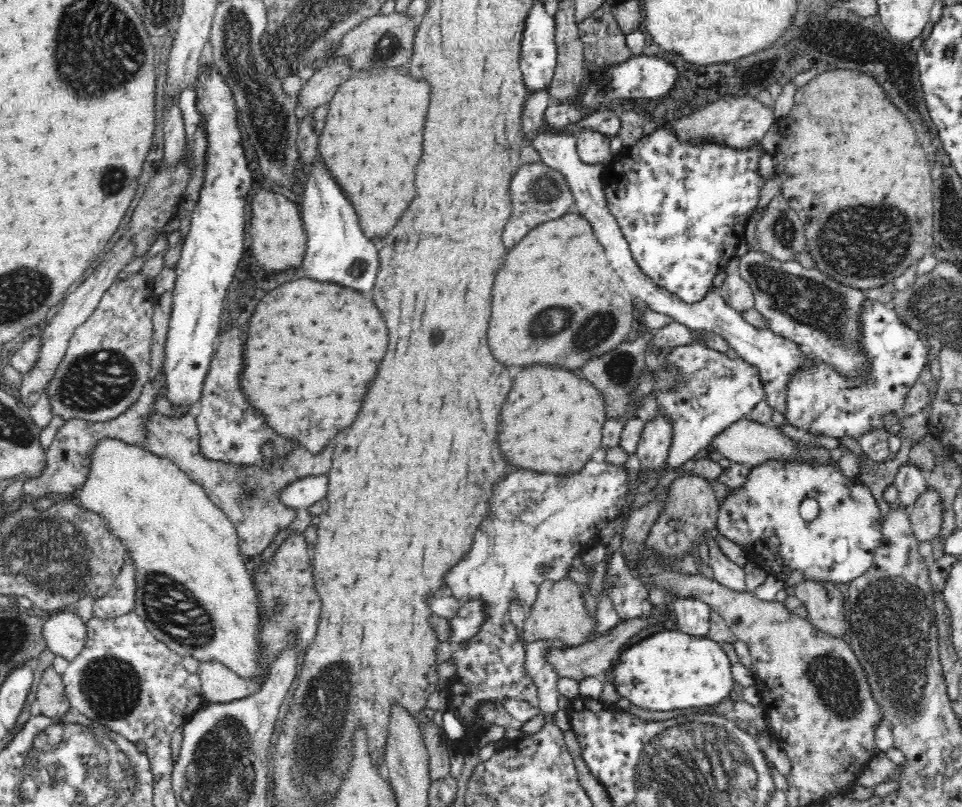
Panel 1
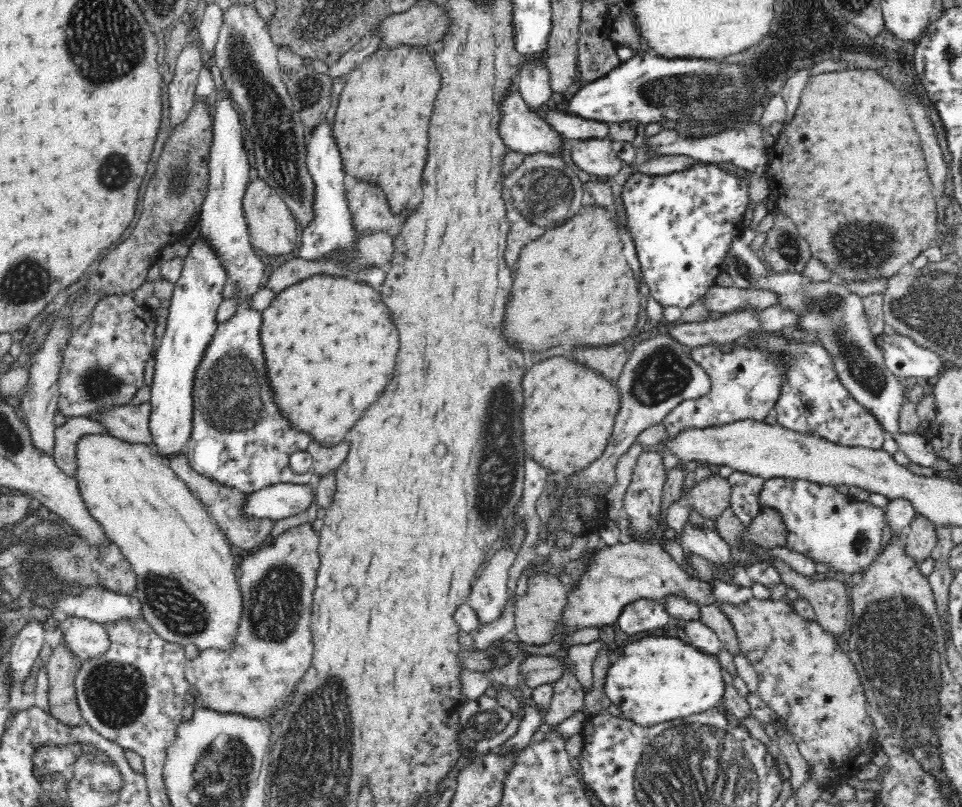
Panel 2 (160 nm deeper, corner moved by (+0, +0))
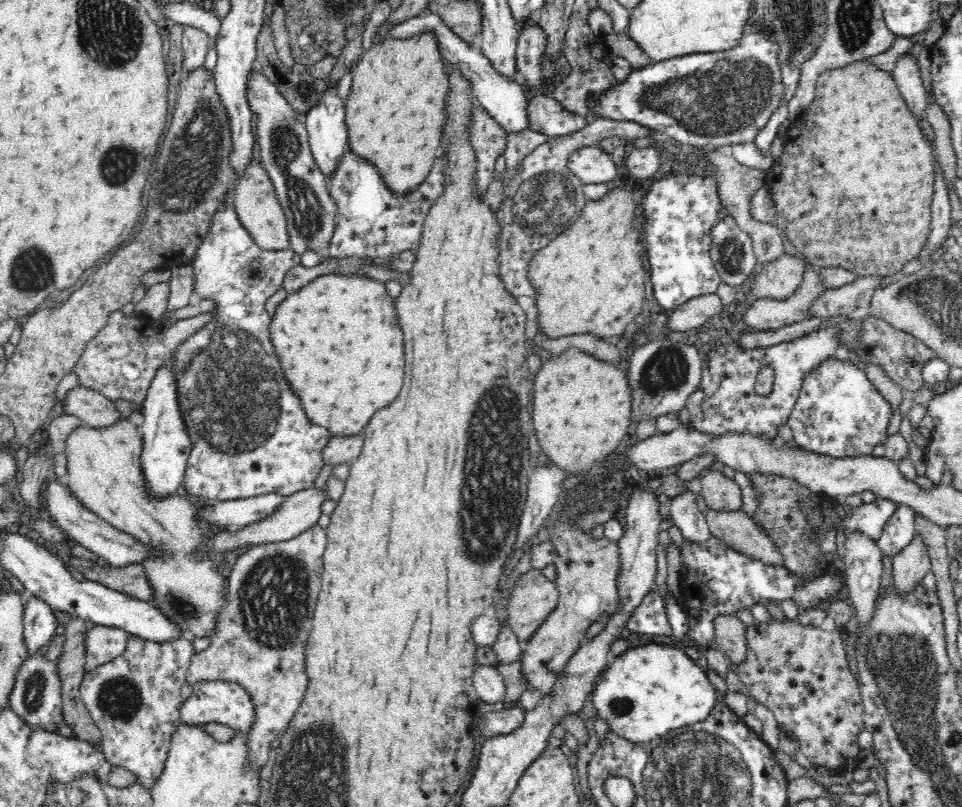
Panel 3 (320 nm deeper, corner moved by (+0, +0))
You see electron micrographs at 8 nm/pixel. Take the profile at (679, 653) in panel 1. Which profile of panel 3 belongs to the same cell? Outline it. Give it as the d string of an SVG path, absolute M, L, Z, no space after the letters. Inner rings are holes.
M654 643L629 647L620 655L612 657L599 677L591 700L596 708L596 718L606 720L609 728L632 741L647 741L682 725L704 720L715 704L721 701L718 690L714 688L704 668L674 644Z

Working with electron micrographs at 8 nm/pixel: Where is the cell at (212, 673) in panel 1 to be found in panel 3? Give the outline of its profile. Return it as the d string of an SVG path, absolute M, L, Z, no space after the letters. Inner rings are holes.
M318 523L304 529L298 536L293 536L288 540L275 543L260 543L252 546L249 550L245 550L238 558L232 558L228 574L228 606L226 606L223 614L220 616L218 632L216 636L212 636L210 645L205 650L195 653L192 656L190 666L187 668L186 680L188 684L194 685L198 683L208 683L212 681L220 681L236 683L242 687L251 698L253 704L253 721L249 726L251 758L255 760L260 769L265 767L270 751L270 744L277 737L279 732L287 727L292 716L296 712L300 701L303 699L308 684L308 673L306 668L306 642L307 636L311 632L314 620L315 602L321 589L321 572L323 570L323 552L327 543L327 534L325 529L320 527Z

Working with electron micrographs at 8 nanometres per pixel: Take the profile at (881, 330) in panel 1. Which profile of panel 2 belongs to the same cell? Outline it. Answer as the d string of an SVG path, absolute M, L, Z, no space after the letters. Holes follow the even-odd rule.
M885 329L875 339L883 353L884 365L898 378L920 376L933 381L944 367L936 353L903 333Z

